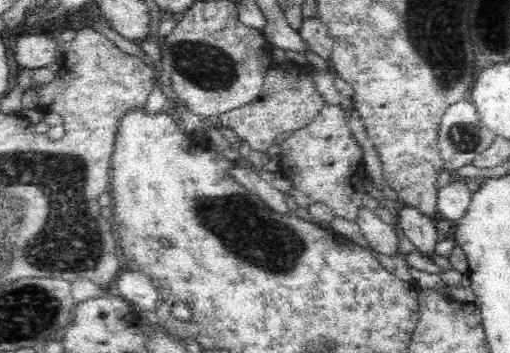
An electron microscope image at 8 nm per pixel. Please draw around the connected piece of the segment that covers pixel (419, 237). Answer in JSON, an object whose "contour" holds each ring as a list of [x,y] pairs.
{"contour":[[[401,206],[397,216],[400,228],[408,240],[415,245],[416,250],[428,257],[434,254],[434,246],[439,237],[433,223],[434,219],[428,218],[414,206]]]}

